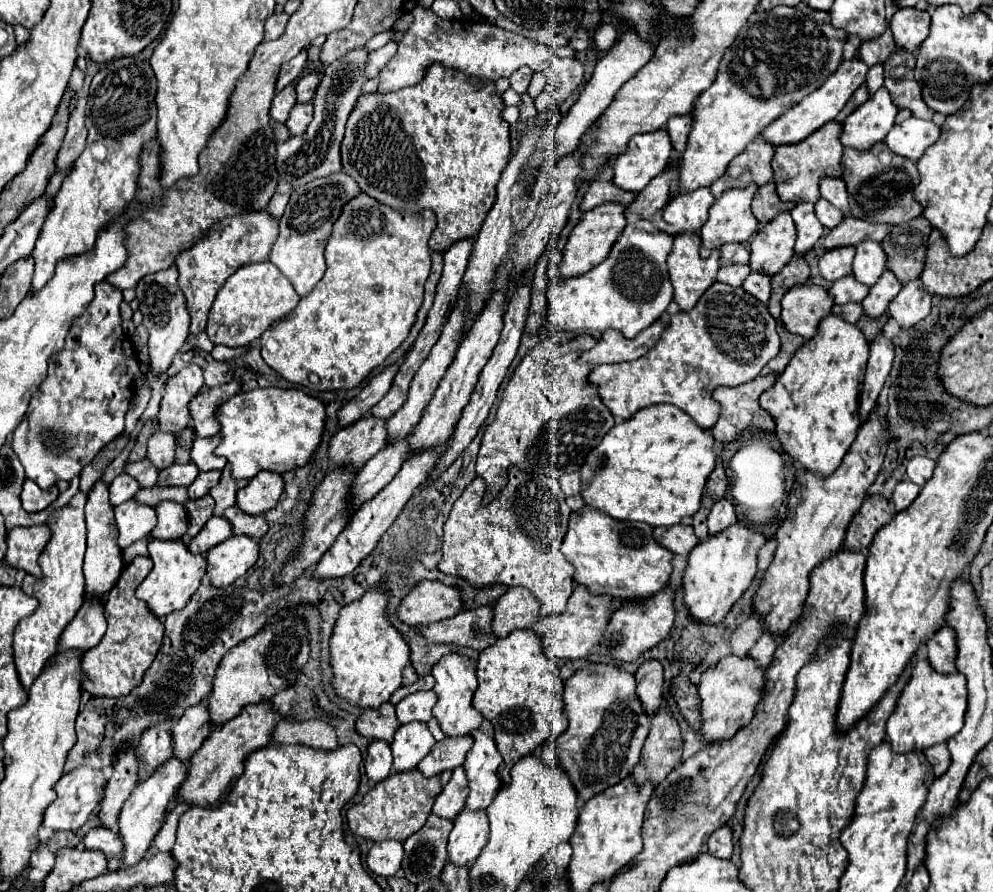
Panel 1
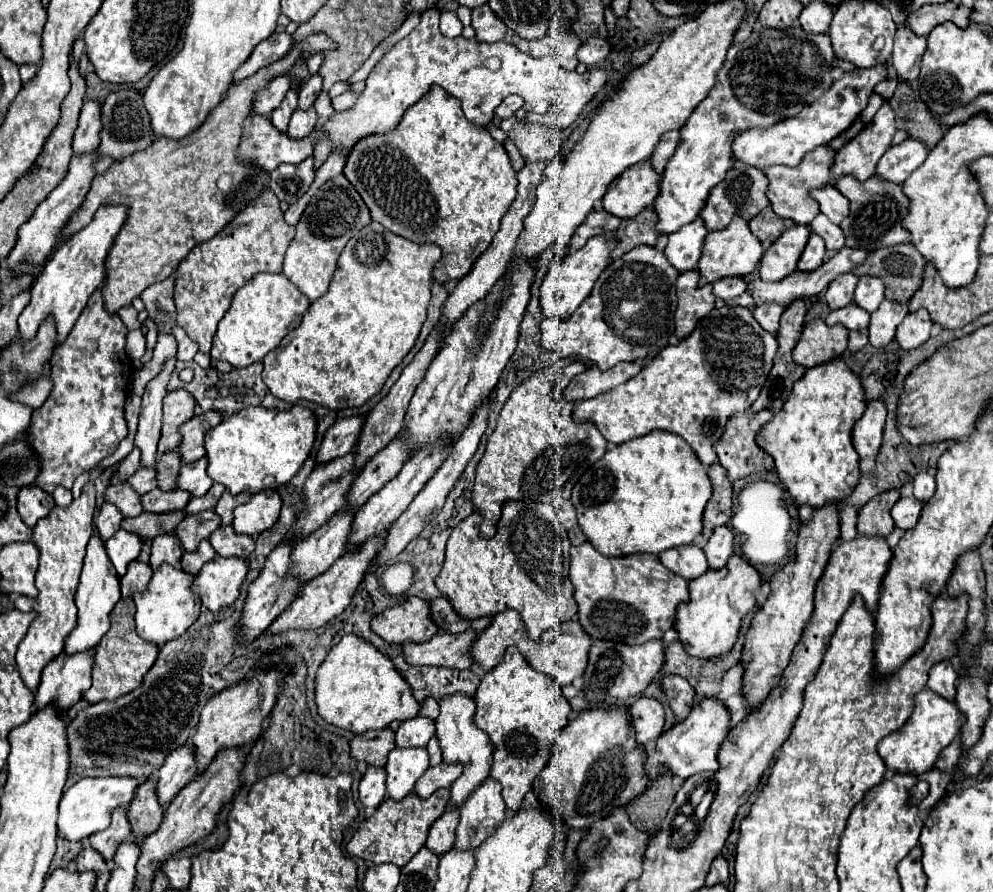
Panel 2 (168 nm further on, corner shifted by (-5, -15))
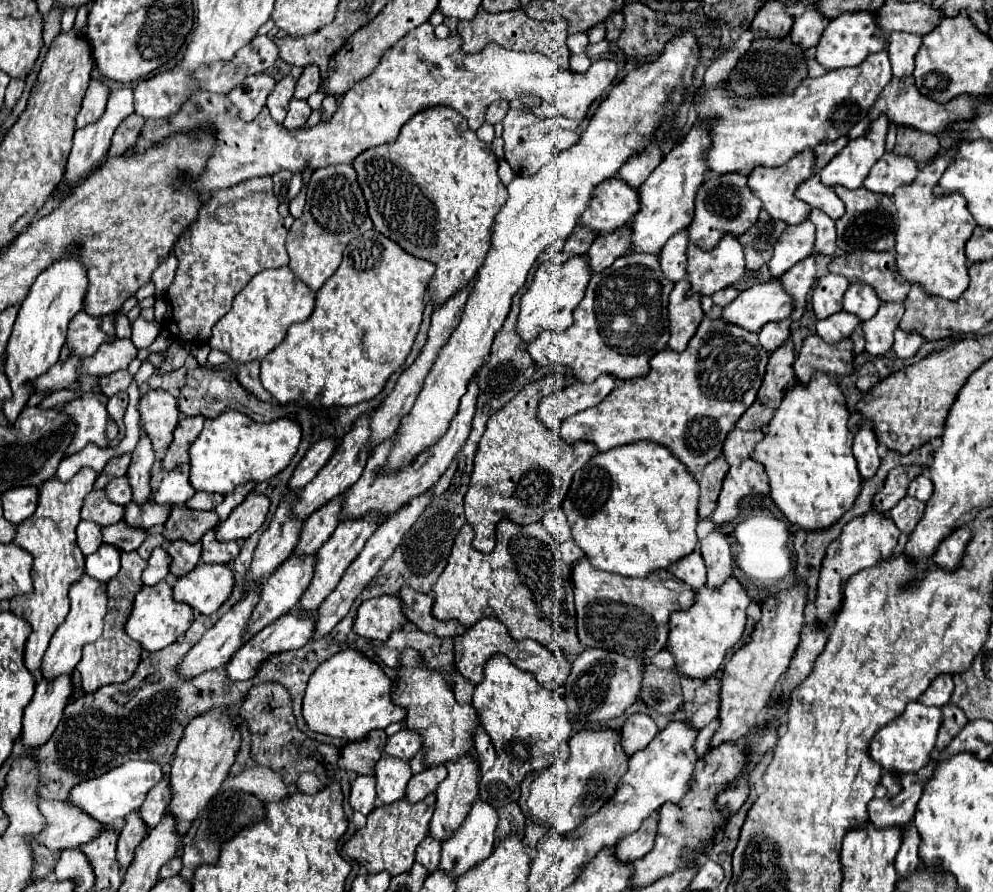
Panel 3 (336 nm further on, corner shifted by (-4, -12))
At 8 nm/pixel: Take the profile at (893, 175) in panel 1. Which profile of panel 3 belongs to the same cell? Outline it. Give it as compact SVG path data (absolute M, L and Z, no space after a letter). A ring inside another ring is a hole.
M841 185L835 187L837 197L845 203L845 215L837 221L837 247L847 253L855 251L891 251L895 247L895 225L897 225L897 209L893 207L893 199L887 195L871 193L863 187L857 191L845 189Z

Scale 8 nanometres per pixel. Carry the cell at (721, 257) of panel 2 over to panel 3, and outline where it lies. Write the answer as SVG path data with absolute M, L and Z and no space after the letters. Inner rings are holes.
M725 235L719 245L711 251L701 251L695 245L687 249L687 281L691 283L691 291L699 295L713 295L725 287L731 287L745 275L745 261L743 261L743 247L739 245L735 235Z

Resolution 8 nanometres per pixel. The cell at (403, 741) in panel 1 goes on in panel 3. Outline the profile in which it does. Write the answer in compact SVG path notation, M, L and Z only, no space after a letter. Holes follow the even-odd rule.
M383 755L375 765L377 797L381 799L381 803L389 805L403 799L409 779L411 779L411 769L407 761Z

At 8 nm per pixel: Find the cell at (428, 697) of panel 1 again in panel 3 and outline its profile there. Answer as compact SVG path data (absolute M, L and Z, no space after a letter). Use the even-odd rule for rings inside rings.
M401 729L399 733L391 735L385 745L385 755L409 761L421 749L421 737L415 731Z

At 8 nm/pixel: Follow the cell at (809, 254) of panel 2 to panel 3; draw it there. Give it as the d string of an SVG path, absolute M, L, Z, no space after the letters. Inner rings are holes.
M815 255L797 263L793 269L789 269L789 273L783 273L783 277L779 277L779 281L781 281L785 293L789 293L795 301L791 321L797 321L807 307L807 293L815 281Z

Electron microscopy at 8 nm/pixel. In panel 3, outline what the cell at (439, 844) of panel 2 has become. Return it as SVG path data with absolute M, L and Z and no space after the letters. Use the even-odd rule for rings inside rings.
M425 837L419 847L417 847L417 855L415 855L415 861L421 863L427 873L433 873L437 871L437 865L439 865L439 855L441 855L441 843L437 839L431 839L431 837Z

